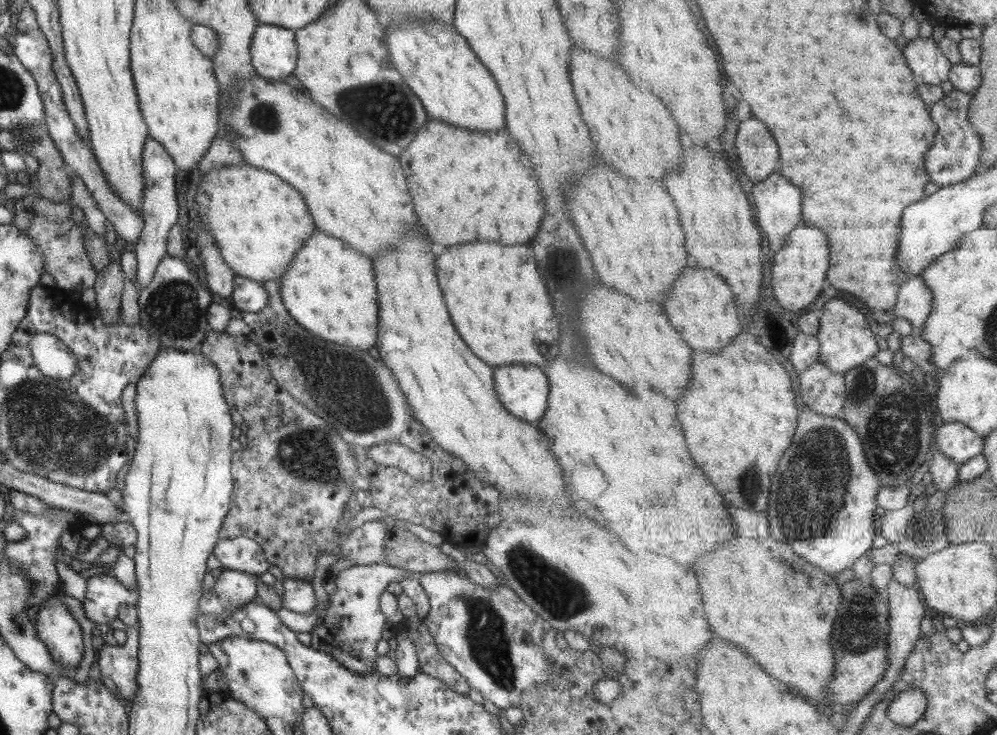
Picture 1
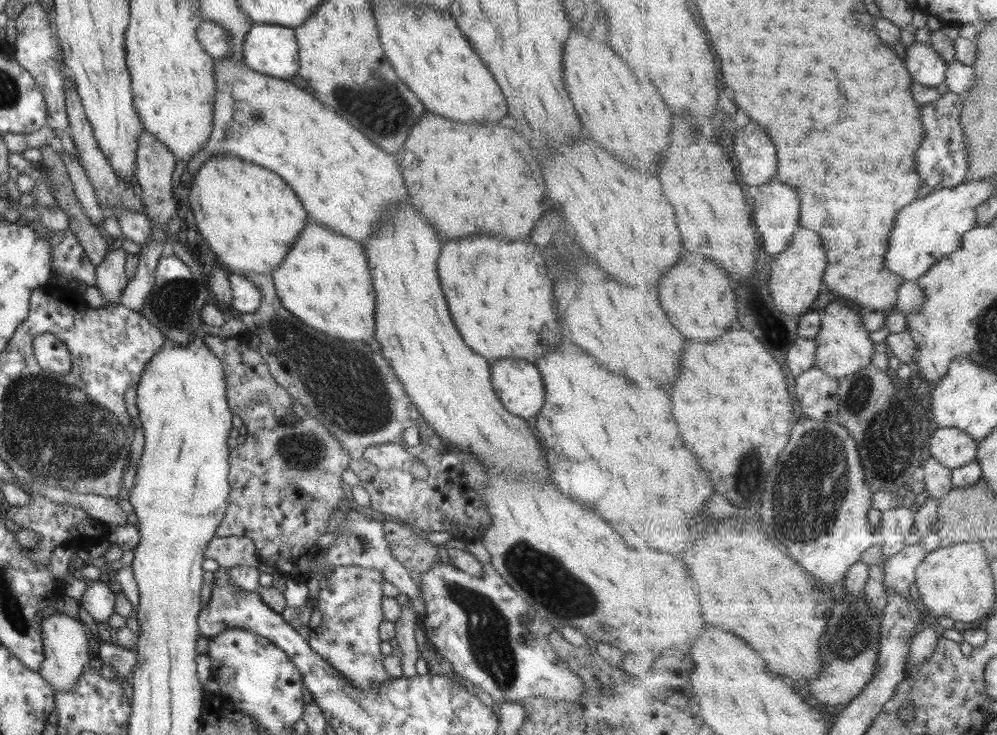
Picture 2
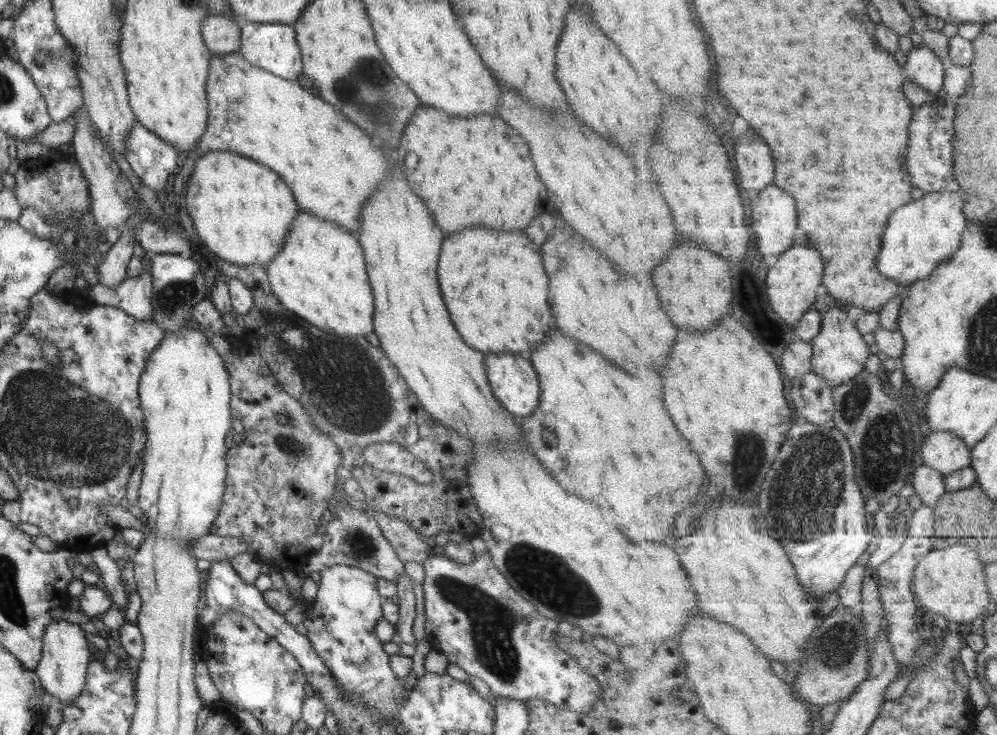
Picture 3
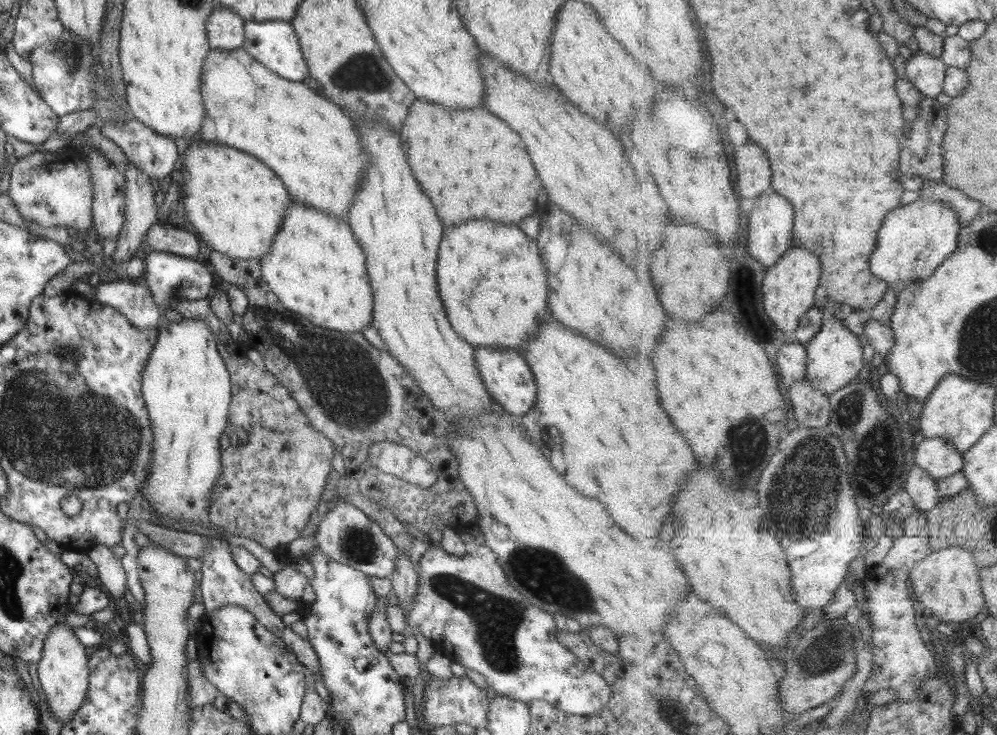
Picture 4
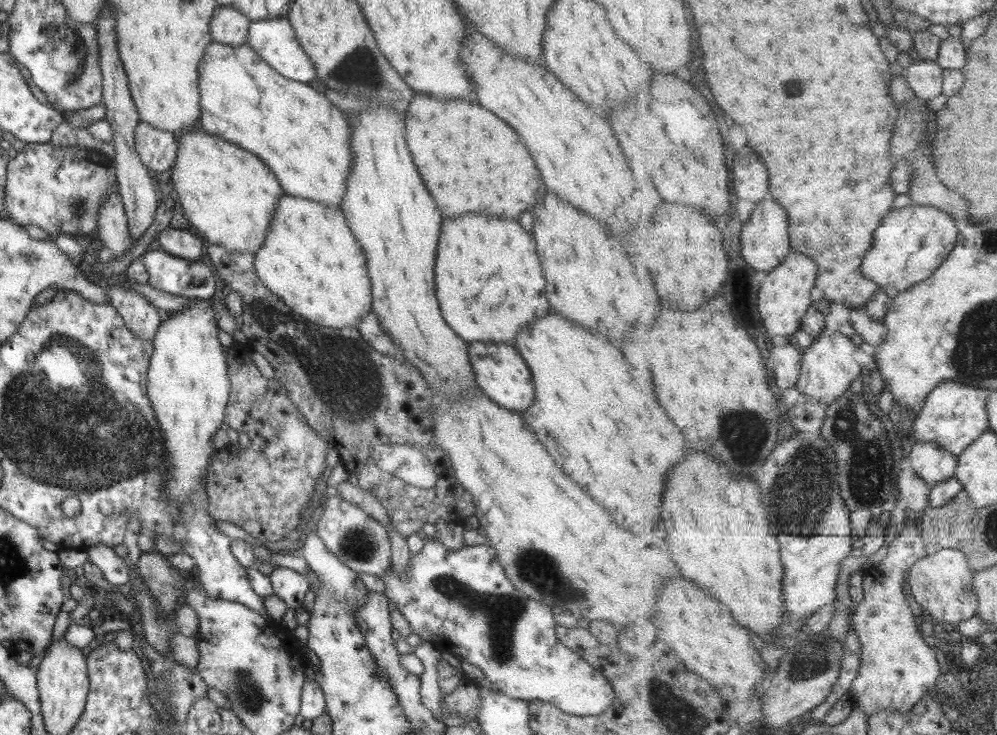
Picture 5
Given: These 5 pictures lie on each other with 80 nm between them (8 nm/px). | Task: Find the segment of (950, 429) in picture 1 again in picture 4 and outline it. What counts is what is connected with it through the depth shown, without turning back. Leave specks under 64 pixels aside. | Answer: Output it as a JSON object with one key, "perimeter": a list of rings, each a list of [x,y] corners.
{"perimeter":[[[942,436],[925,438],[915,450],[915,464],[939,481],[959,473],[965,466],[964,453]]]}

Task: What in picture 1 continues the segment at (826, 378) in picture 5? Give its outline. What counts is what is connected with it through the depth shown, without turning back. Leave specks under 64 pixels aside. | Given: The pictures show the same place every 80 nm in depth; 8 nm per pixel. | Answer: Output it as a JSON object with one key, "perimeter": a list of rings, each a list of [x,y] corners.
{"perimeter":[[[832,298],[825,303],[820,317],[818,334],[821,343],[820,361],[839,374],[846,374],[850,370],[864,365],[880,351],[875,333],[876,329],[871,319],[867,319],[859,308],[851,306],[843,299]]]}

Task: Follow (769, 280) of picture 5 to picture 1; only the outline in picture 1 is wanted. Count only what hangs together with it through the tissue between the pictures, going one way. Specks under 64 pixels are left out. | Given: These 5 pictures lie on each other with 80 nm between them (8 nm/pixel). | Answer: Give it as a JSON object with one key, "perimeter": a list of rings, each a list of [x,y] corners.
{"perimeter":[[[800,224],[788,236],[786,245],[775,252],[774,264],[770,269],[772,273],[770,285],[782,308],[794,313],[803,313],[804,308],[817,300],[825,286],[825,280],[829,279],[828,270],[832,265],[832,254],[829,250],[830,242],[823,230],[808,224]]]}

